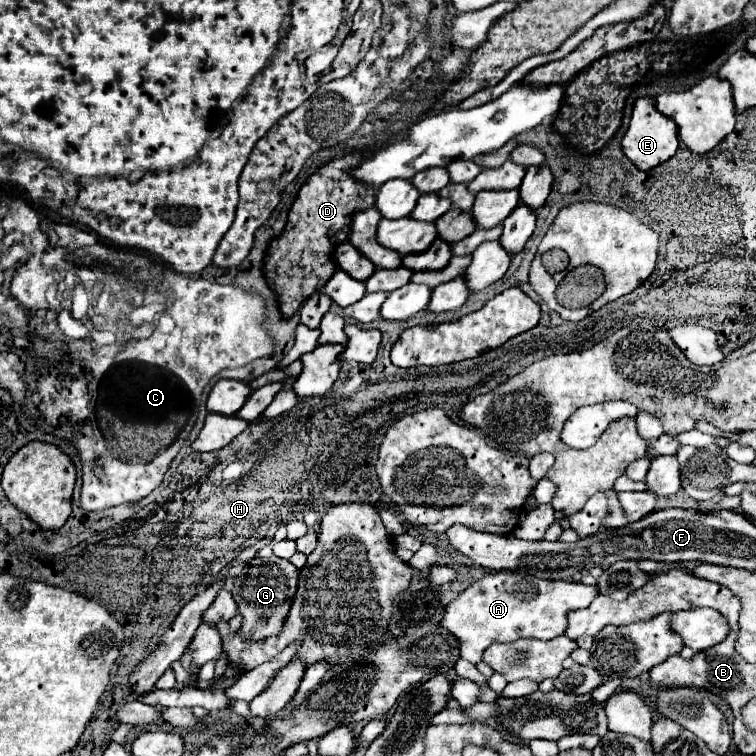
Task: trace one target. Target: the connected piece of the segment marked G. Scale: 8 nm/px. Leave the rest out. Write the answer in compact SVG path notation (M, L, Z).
M271 556L271 558L253 558L249 560L241 574L233 582L233 600L237 602L243 624L239 628L239 634L243 634L245 640L265 640L267 636L277 636L287 620L287 612L291 610L291 600L297 592L299 582L299 570L283 558Z

